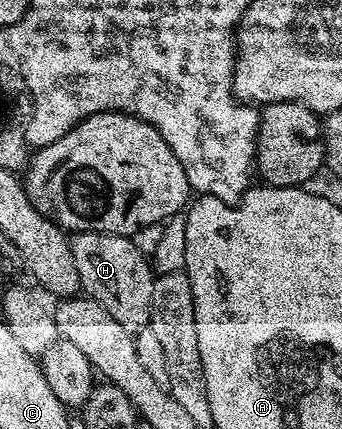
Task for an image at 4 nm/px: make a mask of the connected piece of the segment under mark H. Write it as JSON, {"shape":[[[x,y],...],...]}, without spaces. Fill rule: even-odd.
{"shape":[[[80,233],[70,241],[70,251],[82,289],[92,300],[100,302],[116,323],[137,331],[149,322],[156,273],[147,254],[141,253],[130,237],[117,237],[111,233]]]}

